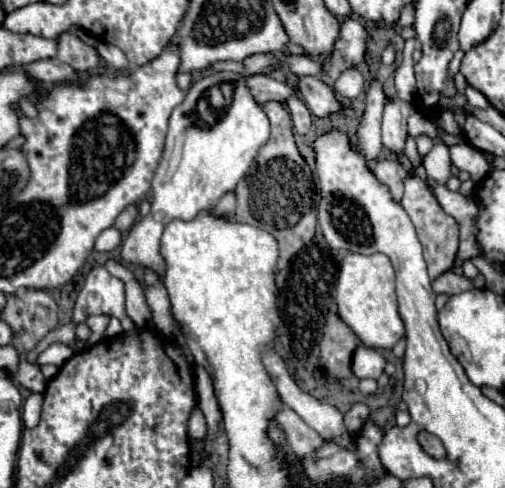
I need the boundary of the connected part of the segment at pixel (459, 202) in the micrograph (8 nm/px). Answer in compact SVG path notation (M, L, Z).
M428 179L430 185L436 189L436 199L440 207L452 215L460 225L460 249L456 257L456 265L462 265L466 259L472 259L482 253L478 241L476 241L476 217L478 217L478 205L472 197L464 197L460 193L452 193L446 185L438 185L432 179Z

